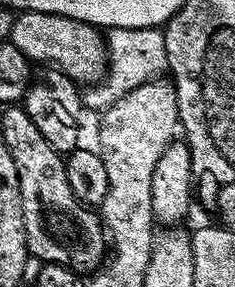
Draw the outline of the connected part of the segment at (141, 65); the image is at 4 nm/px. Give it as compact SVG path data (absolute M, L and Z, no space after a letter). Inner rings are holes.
M111 28L105 33L106 74L101 81L89 89L84 96L87 109L105 110L116 103L124 94L144 86L150 80L157 80L167 71L165 56L165 34L156 28Z

